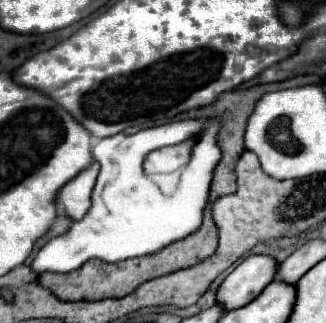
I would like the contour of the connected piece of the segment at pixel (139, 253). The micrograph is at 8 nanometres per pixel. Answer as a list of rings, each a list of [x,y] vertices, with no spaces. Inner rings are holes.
[[[183,119],[183,121],[173,121],[173,123],[167,123],[167,125],[159,125],[159,127],[147,127],[147,129],[141,129],[141,131],[137,131],[137,133],[135,133],[135,135],[123,135],[123,133],[119,133],[119,135],[113,135],[113,137],[105,137],[105,139],[99,139],[99,141],[95,141],[95,145],[93,145],[93,159],[95,159],[95,161],[97,161],[97,163],[99,163],[99,165],[101,165],[101,171],[99,171],[99,177],[97,177],[97,183],[95,183],[95,189],[93,189],[93,195],[91,195],[91,209],[89,209],[89,211],[87,211],[87,215],[85,215],[85,217],[83,217],[83,219],[79,219],[79,221],[73,221],[73,223],[71,223],[71,227],[69,227],[69,229],[67,229],[67,231],[65,231],[65,233],[63,233],[63,235],[59,235],[59,237],[53,237],[53,239],[49,239],[49,241],[47,241],[47,243],[45,243],[45,245],[43,245],[43,247],[41,247],[41,249],[39,249],[39,251],[37,251],[37,255],[35,255],[35,257],[33,257],[33,263],[31,263],[31,269],[33,269],[33,273],[35,273],[35,275],[41,275],[41,273],[71,273],[71,271],[75,271],[75,269],[79,269],[79,267],[81,267],[81,265],[83,265],[83,263],[85,263],[85,261],[91,261],[91,259],[101,259],[101,261],[105,261],[105,263],[117,263],[117,261],[125,261],[125,259],[135,259],[135,257],[145,257],[145,255],[151,255],[151,253],[157,253],[157,251],[159,251],[159,249],[165,249],[165,247],[167,247],[167,245],[171,245],[171,243],[173,243],[173,241],[179,241],[179,239],[183,239],[183,237],[187,237],[187,235],[191,235],[191,233],[195,233],[195,229],[199,229],[199,225],[203,225],[203,209],[205,209],[205,205],[207,205],[207,193],[209,193],[209,191],[211,191],[211,177],[213,177],[213,175],[215,175],[215,165],[219,165],[219,157],[221,157],[221,149],[219,149],[219,143],[217,143],[217,137],[219,137],[219,125],[221,125],[221,121],[219,121],[219,119]],[[191,137],[197,137],[197,139],[199,139],[199,143],[197,143],[197,145],[195,145],[195,147],[193,147],[193,153],[191,153],[191,161],[189,161],[189,165],[183,165],[183,167],[179,167],[179,169],[175,169],[175,171],[169,171],[169,173],[151,173],[151,175],[145,175],[145,173],[143,173],[143,167],[141,167],[141,165],[143,165],[143,159],[145,159],[145,155],[147,155],[147,153],[151,153],[151,151],[153,151],[153,149],[161,149],[161,147],[165,147],[165,145],[171,145],[171,143],[181,143],[181,141],[185,141],[185,139],[191,139]],[[147,176],[148,176],[148,177],[149,177],[149,178],[150,178],[150,179],[152,179],[152,180],[153,180],[153,182],[155,182],[155,183],[156,183],[156,184],[157,184],[157,185],[158,185],[158,187],[159,187],[159,188],[160,188],[160,190],[161,190],[161,191],[162,191],[162,192],[163,192],[163,193],[164,193],[164,194],[166,194],[166,195],[170,195],[170,193],[173,193],[173,192],[174,192],[174,191],[175,191],[175,189],[176,189],[176,188],[177,188],[177,186],[178,186],[178,181],[179,181],[179,179],[180,179],[180,176],[181,176],[181,181],[179,181],[179,189],[177,189],[177,191],[175,191],[175,193],[173,193],[173,195],[171,195],[171,197],[163,197],[163,195],[161,195],[161,191],[159,191],[159,189],[157,189],[157,185],[153,185],[153,183],[151,183],[151,181],[149,181],[149,179],[147,179]]]

